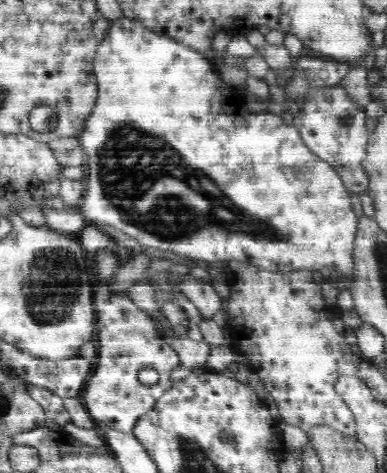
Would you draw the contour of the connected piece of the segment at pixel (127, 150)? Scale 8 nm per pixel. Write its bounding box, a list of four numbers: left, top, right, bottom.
[78,17,359,281]

